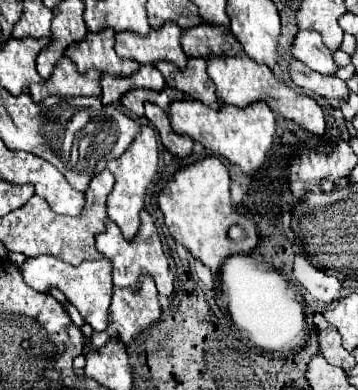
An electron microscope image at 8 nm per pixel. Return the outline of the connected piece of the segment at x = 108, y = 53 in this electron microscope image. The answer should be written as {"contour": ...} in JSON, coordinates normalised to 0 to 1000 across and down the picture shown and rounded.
{"contour":[[[249,85],[232,105],[204,110],[193,131],[182,131],[187,146],[198,146],[221,177],[221,187],[249,182],[254,172],[277,177],[282,187],[316,187],[316,192],[366,192],[388,177],[383,156],[349,156],[327,146],[321,136],[321,85]]]}

